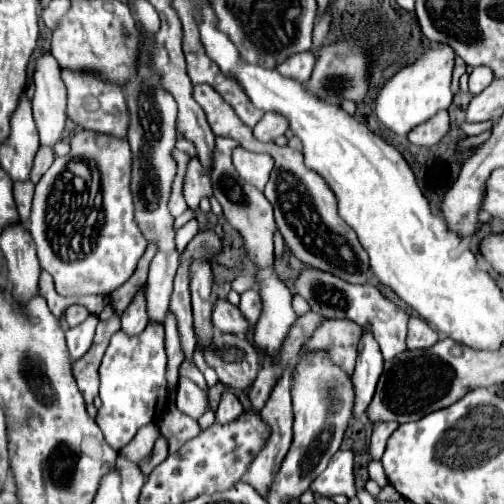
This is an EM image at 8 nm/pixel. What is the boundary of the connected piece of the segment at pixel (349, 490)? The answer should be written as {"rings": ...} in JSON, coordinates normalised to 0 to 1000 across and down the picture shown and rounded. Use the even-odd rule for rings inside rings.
{"rings":[[[667,895],[651,927],[623,950],[619,974],[635,982],[706,982],[702,966],[702,903],[698,895]]]}

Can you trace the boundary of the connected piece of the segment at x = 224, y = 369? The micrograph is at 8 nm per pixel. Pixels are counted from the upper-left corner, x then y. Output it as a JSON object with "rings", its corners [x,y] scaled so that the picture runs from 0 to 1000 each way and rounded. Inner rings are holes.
{"rings":[[[429,665],[405,700],[409,720],[433,740],[437,760],[456,772],[488,772],[516,736],[516,704],[508,688],[472,665]]]}

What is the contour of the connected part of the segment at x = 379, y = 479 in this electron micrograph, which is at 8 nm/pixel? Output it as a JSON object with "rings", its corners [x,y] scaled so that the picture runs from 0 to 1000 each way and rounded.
{"rings":[[[734,915],[734,923],[730,923],[730,942],[734,942],[734,950],[746,954],[746,958],[766,958],[766,938],[762,938],[754,915]]]}

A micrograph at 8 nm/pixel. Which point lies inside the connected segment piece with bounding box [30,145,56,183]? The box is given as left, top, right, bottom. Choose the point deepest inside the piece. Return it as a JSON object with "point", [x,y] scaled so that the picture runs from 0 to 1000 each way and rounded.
{"point":[89,310]}

